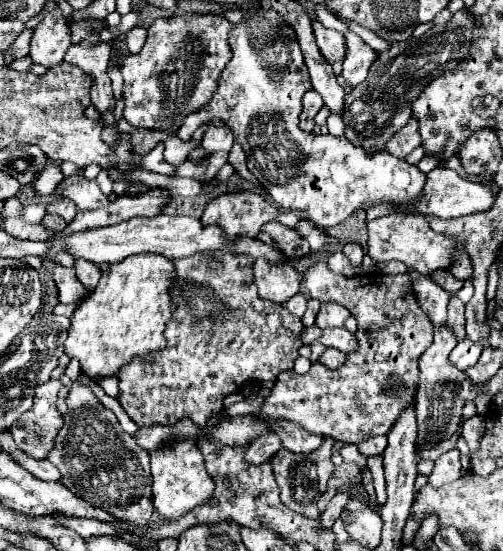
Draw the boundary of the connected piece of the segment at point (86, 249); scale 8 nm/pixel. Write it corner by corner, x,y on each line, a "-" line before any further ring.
160,213
158,217
134,217
130,221
118,223
118,225
108,225
108,227
92,227
84,229
78,233
72,233
64,239
62,243
64,253
70,253
74,259
84,259
92,263
120,263
130,255
140,255
140,253
160,253
168,259
180,259
180,257
190,257
194,253
204,253
204,251
232,251
232,253
244,253
254,259
266,257
270,263
284,263
282,253
266,245
258,239
238,239
232,247
224,241
222,231
218,227
202,227
198,219
192,217
178,217
178,215
166,215

